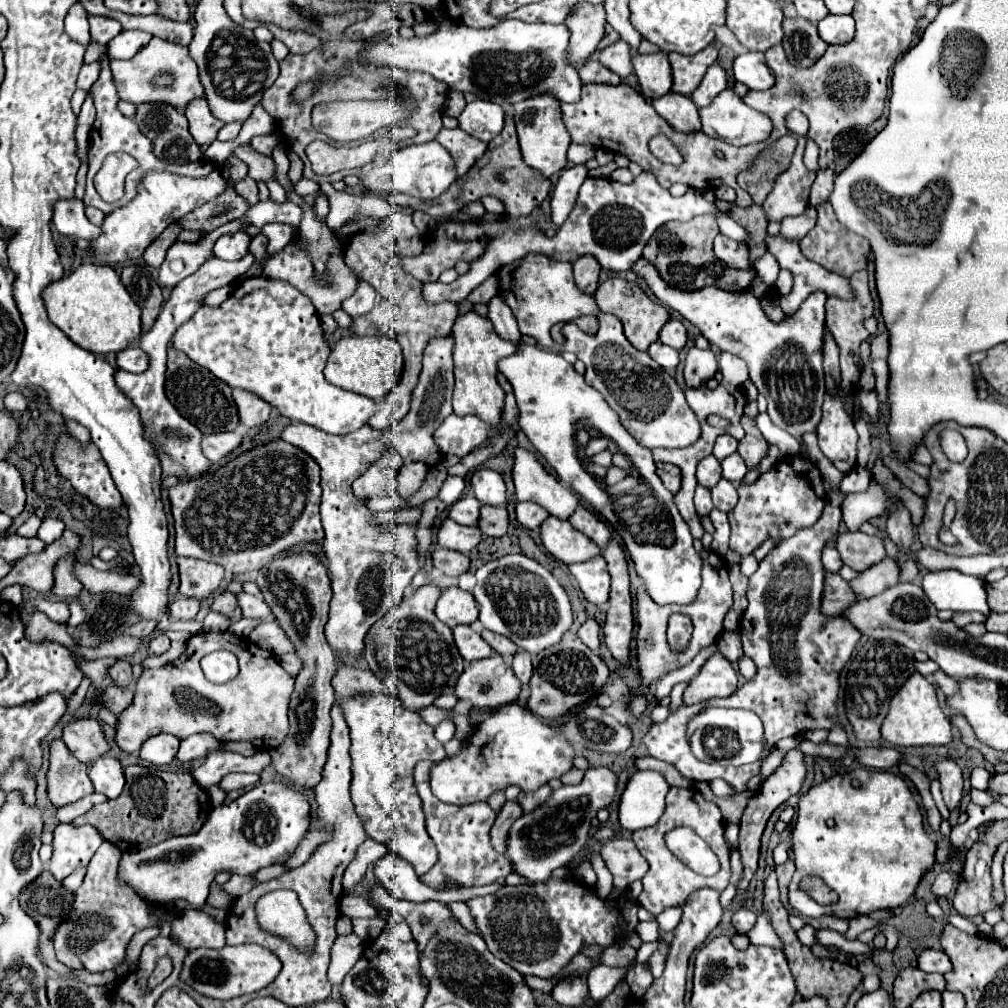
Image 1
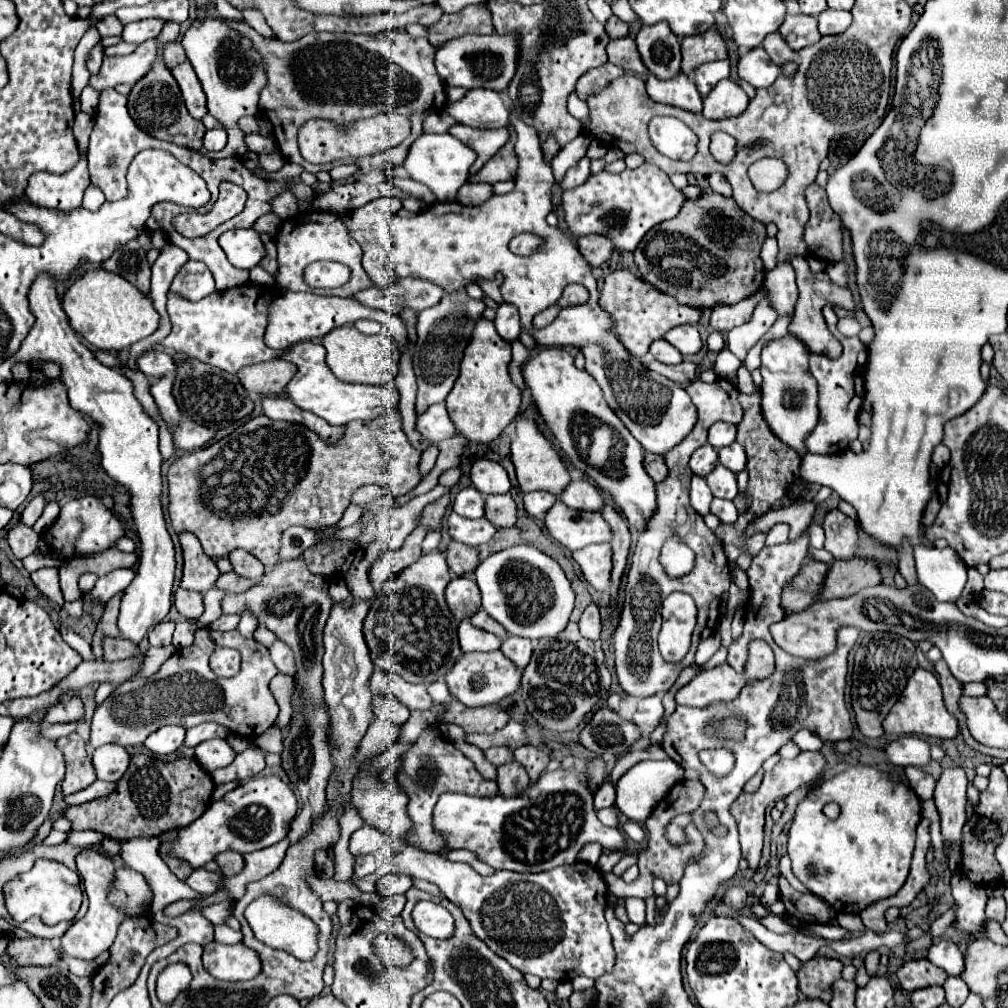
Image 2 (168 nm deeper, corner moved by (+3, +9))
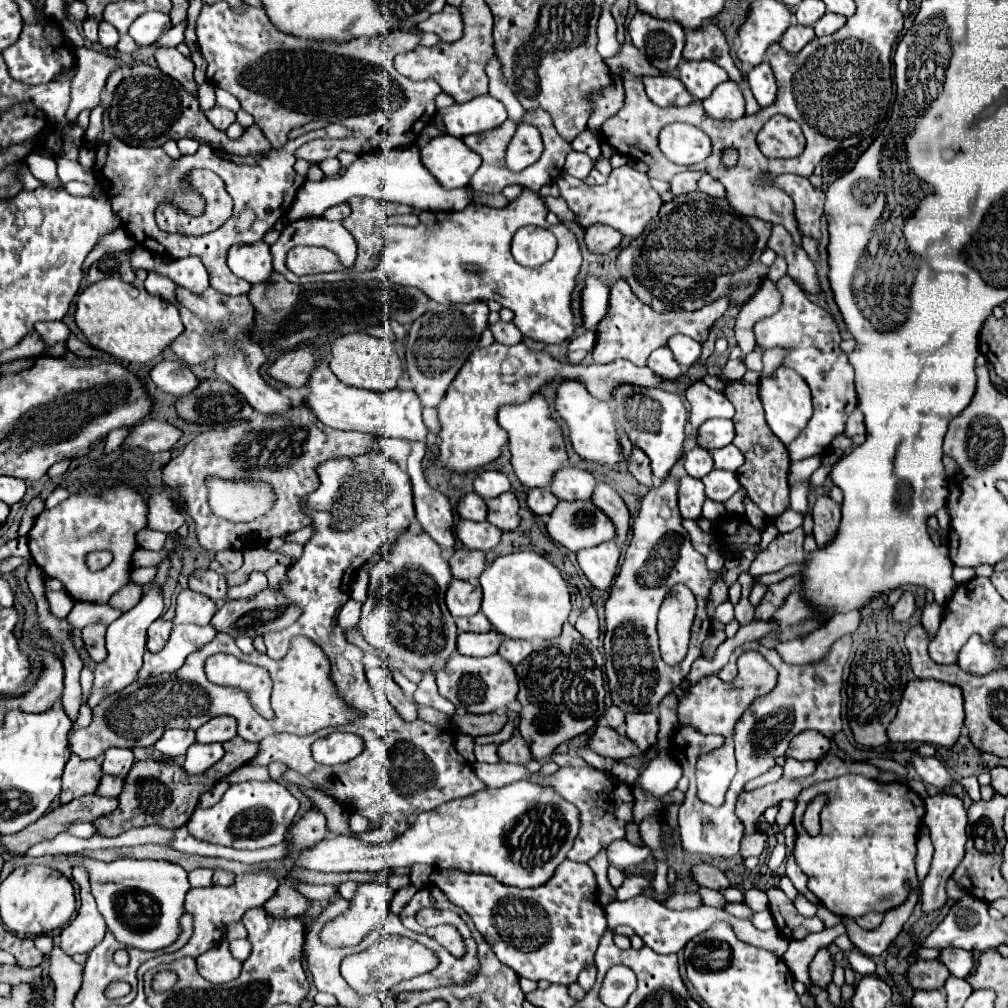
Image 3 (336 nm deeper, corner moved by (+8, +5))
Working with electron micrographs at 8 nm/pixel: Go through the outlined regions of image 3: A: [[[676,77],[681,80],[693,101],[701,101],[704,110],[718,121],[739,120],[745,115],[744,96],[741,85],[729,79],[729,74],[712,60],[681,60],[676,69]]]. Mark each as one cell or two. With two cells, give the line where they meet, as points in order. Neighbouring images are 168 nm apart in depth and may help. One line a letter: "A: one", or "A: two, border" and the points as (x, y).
A: two, border (728, 80), (720, 83), (708, 97), (701, 101)

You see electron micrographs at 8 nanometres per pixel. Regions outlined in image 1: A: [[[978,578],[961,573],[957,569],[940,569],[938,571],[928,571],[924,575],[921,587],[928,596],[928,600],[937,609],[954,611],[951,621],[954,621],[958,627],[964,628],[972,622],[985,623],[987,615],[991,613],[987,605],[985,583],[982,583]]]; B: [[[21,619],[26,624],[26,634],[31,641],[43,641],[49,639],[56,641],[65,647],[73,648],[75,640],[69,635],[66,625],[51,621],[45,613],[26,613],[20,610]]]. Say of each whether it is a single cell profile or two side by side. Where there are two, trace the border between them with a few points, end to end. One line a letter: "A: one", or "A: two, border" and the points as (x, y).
A: two, border (955, 612), (971, 610), (986, 615)
B: one

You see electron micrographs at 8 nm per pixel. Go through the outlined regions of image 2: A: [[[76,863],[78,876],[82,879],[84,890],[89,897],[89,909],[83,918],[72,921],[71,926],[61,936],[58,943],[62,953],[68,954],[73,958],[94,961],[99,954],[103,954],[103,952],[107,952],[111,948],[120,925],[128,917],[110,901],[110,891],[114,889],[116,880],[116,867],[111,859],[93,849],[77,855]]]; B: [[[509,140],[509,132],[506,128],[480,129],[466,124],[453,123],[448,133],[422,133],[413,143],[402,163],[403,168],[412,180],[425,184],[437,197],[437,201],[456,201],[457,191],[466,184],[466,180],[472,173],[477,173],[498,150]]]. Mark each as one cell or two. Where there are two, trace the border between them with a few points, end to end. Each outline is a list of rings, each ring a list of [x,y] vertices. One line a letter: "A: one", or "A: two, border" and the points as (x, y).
A: one
B: two, border (447, 133), (460, 139), (475, 154), (475, 159), (469, 168), (471, 173)

